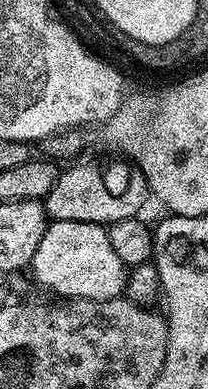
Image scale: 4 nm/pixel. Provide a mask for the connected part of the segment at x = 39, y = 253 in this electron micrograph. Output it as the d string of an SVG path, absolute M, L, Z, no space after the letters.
M50 221L31 263L33 278L62 299L111 300L125 293L127 268L111 248L109 231L99 222Z

